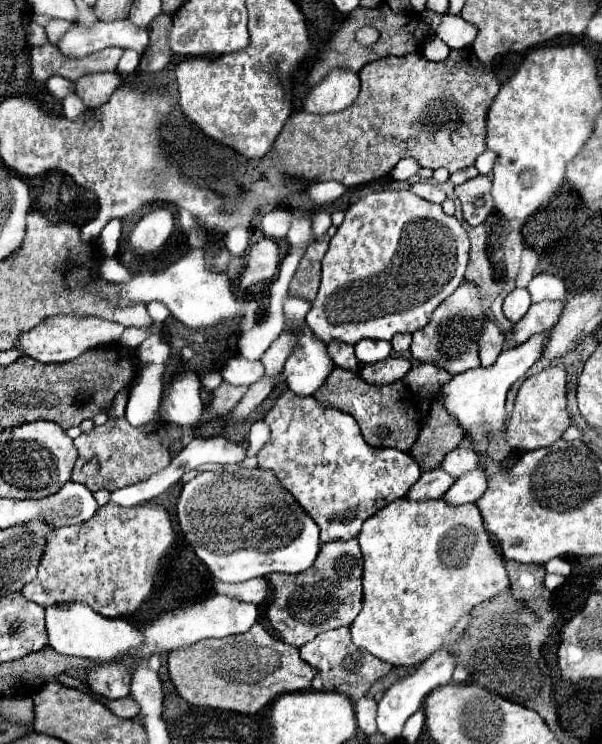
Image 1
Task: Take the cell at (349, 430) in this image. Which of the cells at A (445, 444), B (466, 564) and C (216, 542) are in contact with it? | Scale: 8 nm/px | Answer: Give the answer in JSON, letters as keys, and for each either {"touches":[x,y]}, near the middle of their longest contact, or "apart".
{"A":{"touches":[416,461]},"B":{"touches":[378,512]},"C":{"touches":[294,499]}}

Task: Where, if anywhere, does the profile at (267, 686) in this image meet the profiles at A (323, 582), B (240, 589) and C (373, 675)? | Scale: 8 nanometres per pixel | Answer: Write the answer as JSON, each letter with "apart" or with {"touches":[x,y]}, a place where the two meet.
{"A":{"touches":[287,643]},"B":"apart","C":{"touches":[308,665]}}

